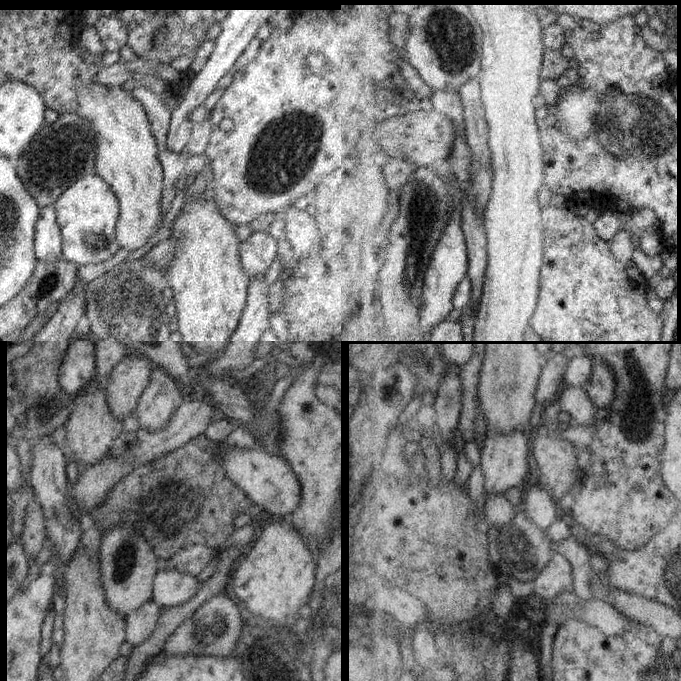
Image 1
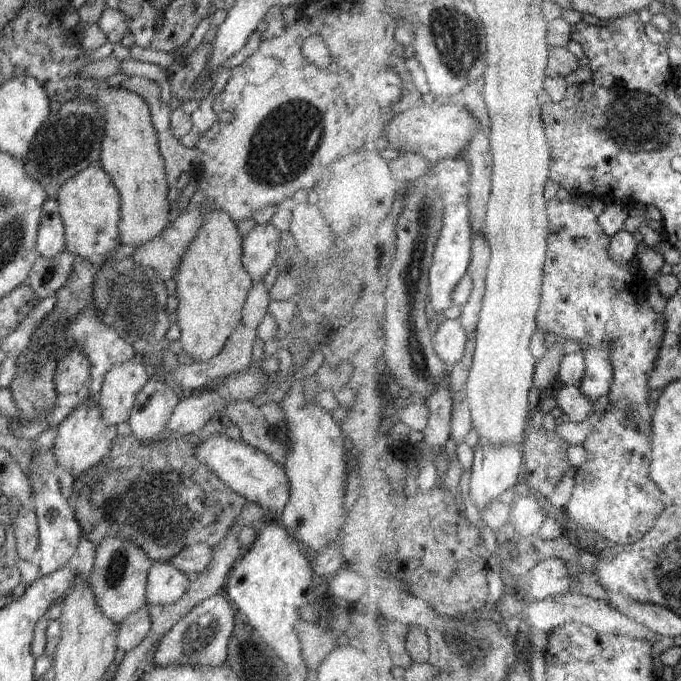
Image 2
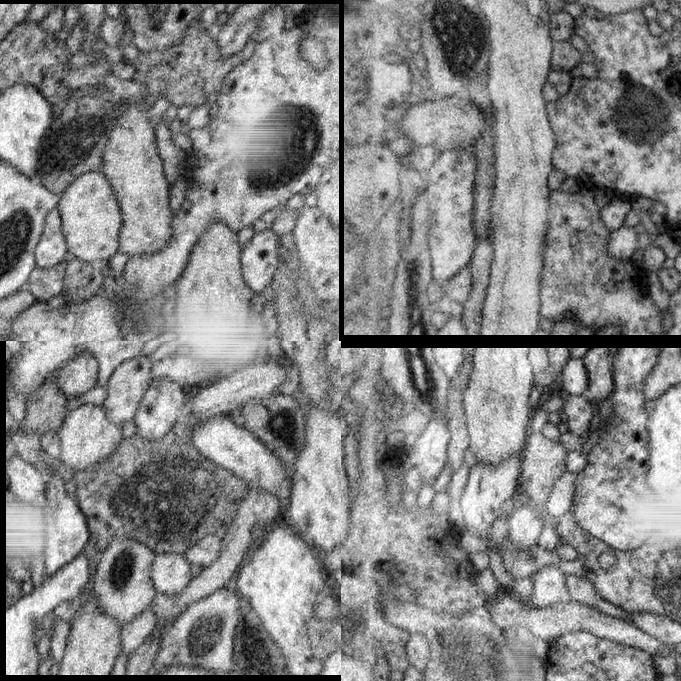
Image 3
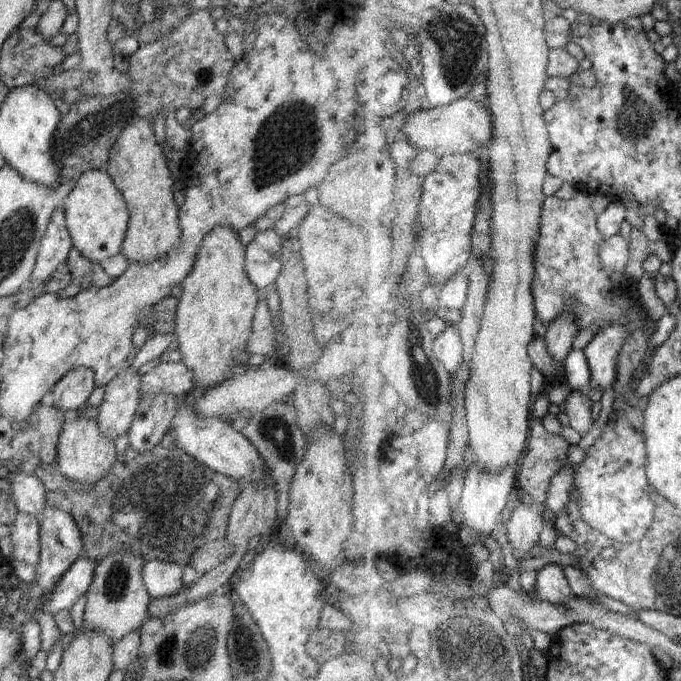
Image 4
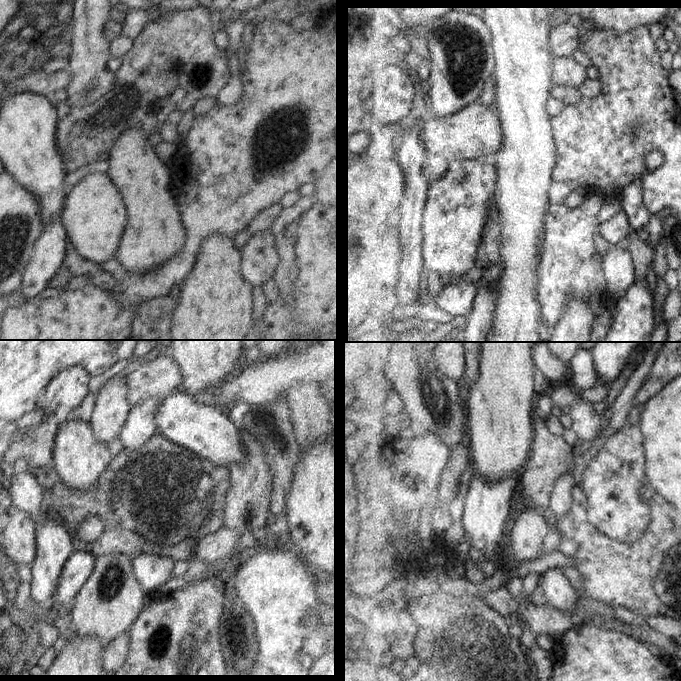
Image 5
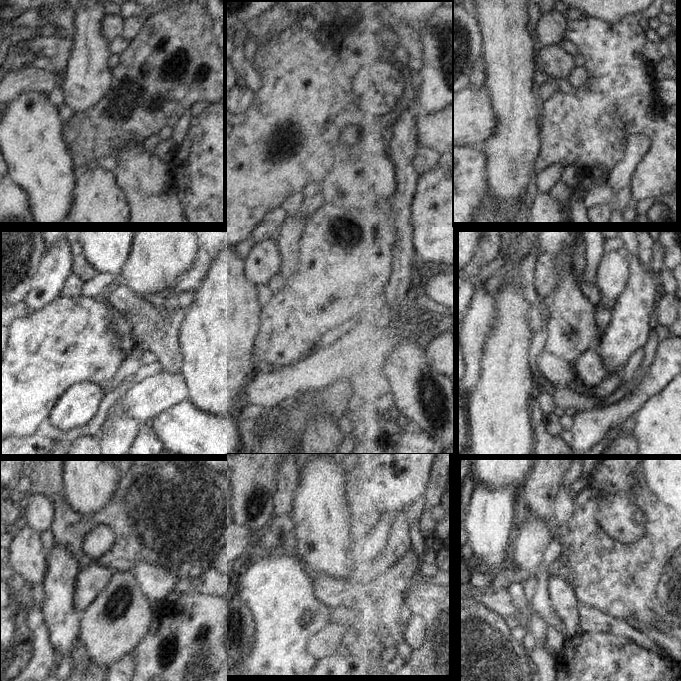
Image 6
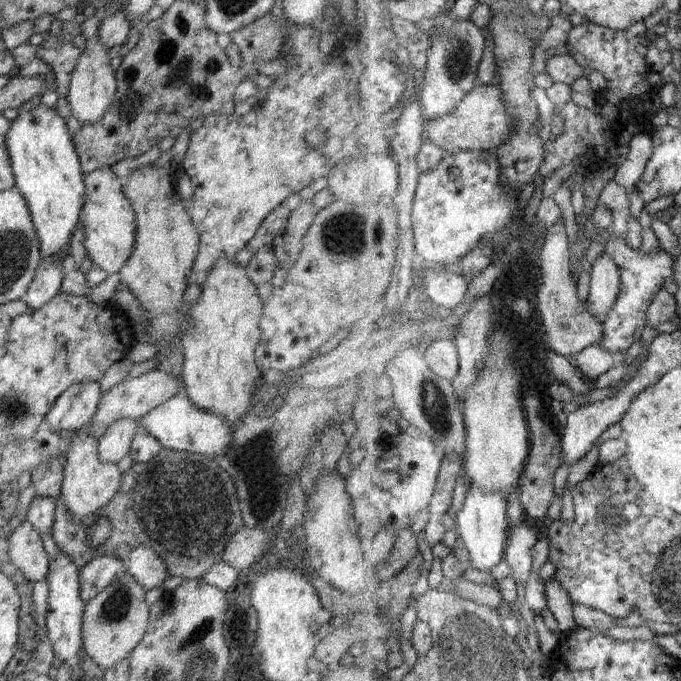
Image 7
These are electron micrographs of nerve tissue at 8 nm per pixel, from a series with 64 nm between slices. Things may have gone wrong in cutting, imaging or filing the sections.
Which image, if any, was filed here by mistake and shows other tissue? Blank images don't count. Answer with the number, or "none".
none

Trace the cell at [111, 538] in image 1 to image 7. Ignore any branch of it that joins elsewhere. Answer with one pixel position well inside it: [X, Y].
[113, 623]

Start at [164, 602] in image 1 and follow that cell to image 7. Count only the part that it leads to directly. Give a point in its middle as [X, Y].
[149, 570]

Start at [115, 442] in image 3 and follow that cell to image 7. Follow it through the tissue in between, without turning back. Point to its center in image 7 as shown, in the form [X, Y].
[88, 484]

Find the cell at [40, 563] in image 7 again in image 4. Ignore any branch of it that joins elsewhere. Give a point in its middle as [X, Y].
[25, 536]

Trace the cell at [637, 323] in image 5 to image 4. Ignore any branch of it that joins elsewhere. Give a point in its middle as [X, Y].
[603, 353]

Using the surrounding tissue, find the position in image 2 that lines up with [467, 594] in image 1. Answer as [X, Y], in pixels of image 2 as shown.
[459, 591]

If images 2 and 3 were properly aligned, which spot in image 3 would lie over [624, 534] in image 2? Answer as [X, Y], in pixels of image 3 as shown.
[623, 541]

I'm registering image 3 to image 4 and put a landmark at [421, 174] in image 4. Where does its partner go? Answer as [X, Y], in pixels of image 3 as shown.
[424, 168]

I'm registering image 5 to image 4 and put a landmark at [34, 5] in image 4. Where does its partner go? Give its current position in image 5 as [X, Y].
[29, 3]

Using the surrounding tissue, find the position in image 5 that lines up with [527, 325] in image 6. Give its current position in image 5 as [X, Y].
[530, 328]

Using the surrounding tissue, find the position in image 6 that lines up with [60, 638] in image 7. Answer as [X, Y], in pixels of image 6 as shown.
[61, 645]

